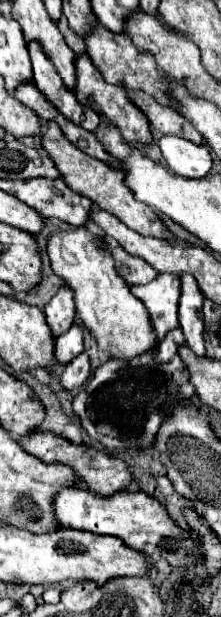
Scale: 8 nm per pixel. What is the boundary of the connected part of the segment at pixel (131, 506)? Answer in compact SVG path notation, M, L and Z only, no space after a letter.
M66 486L54 498L54 516L64 528L116 536L126 546L146 554L150 562L158 562L160 558L164 558L168 560L170 566L186 566L186 564L192 564L196 556L190 534L184 532L174 520L170 520L166 508L156 498L144 492L120 490L104 498L104 496L92 494L90 490L82 490L78 486Z

